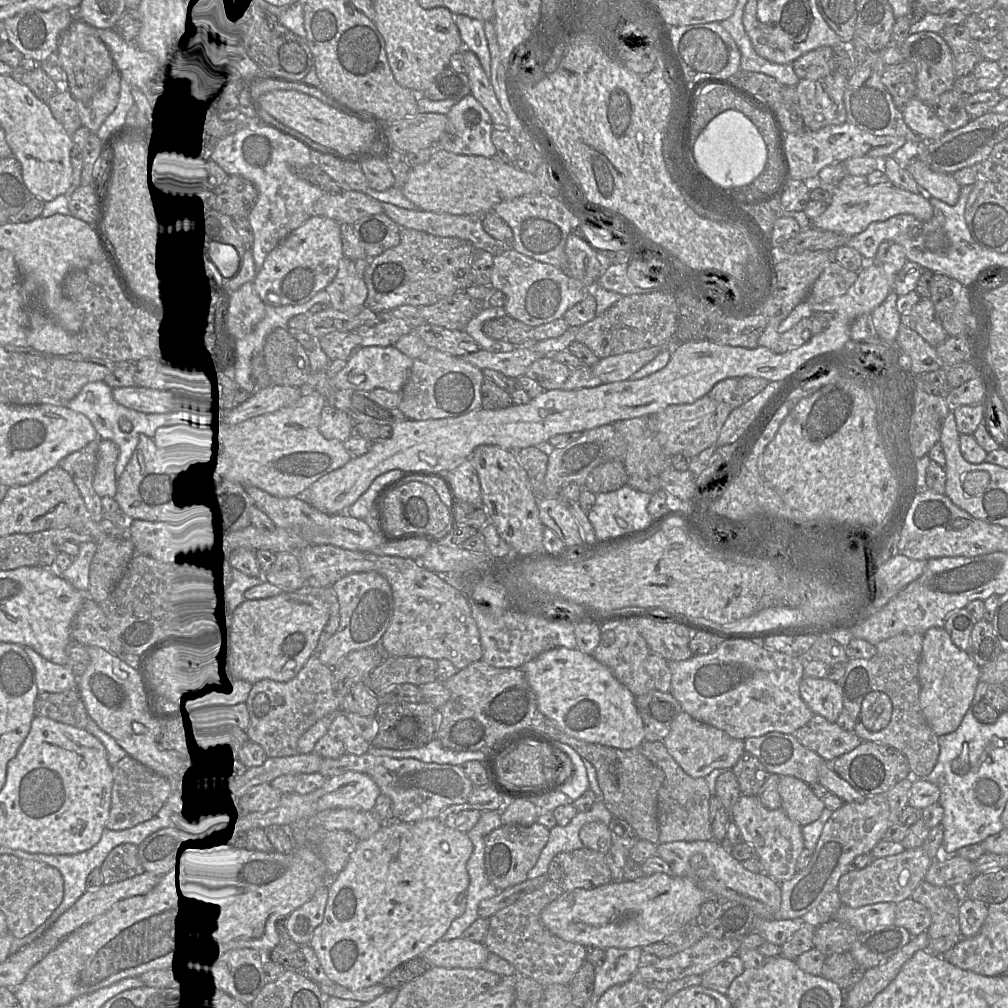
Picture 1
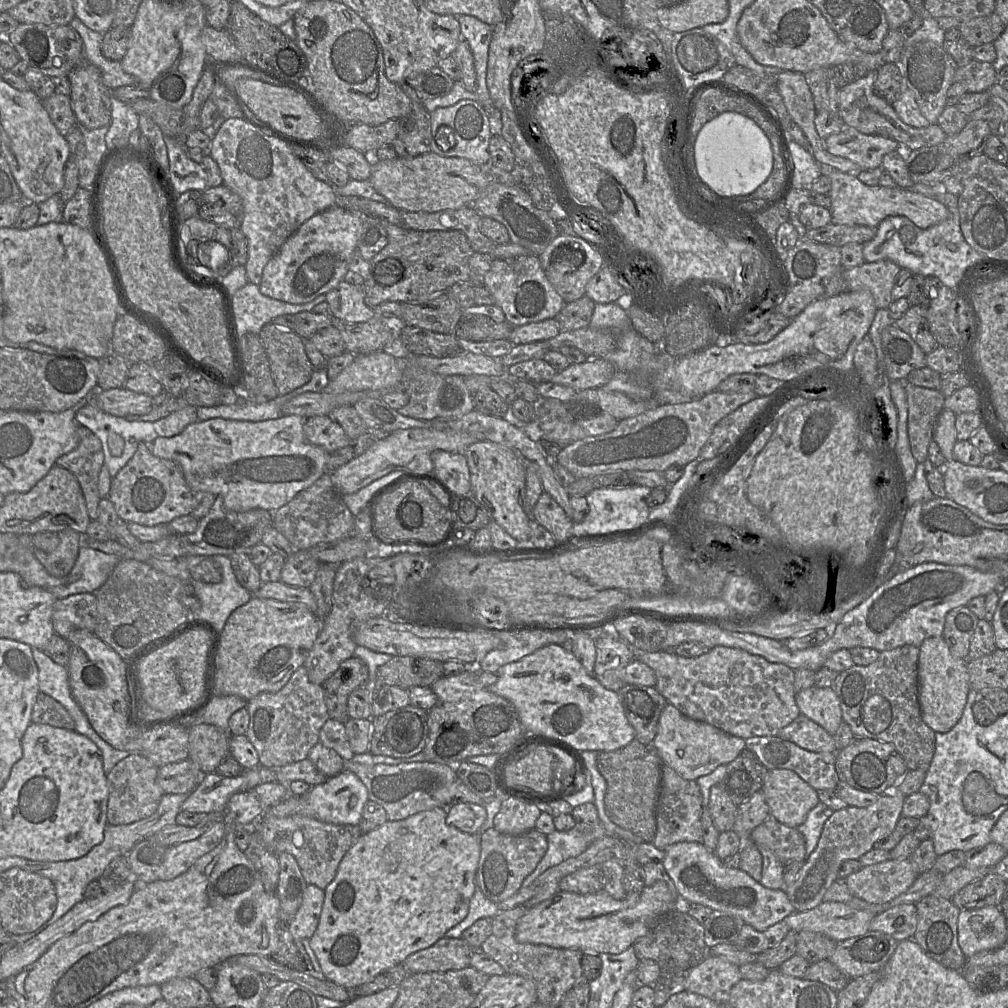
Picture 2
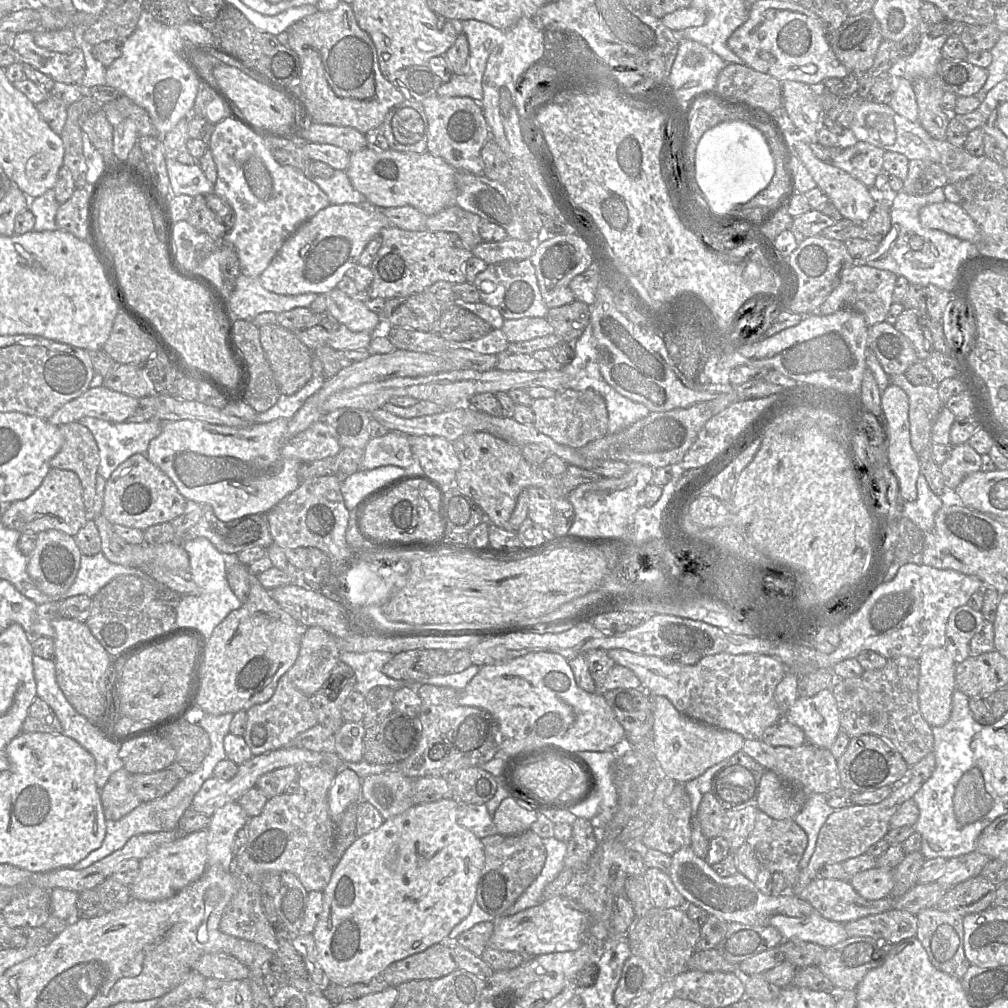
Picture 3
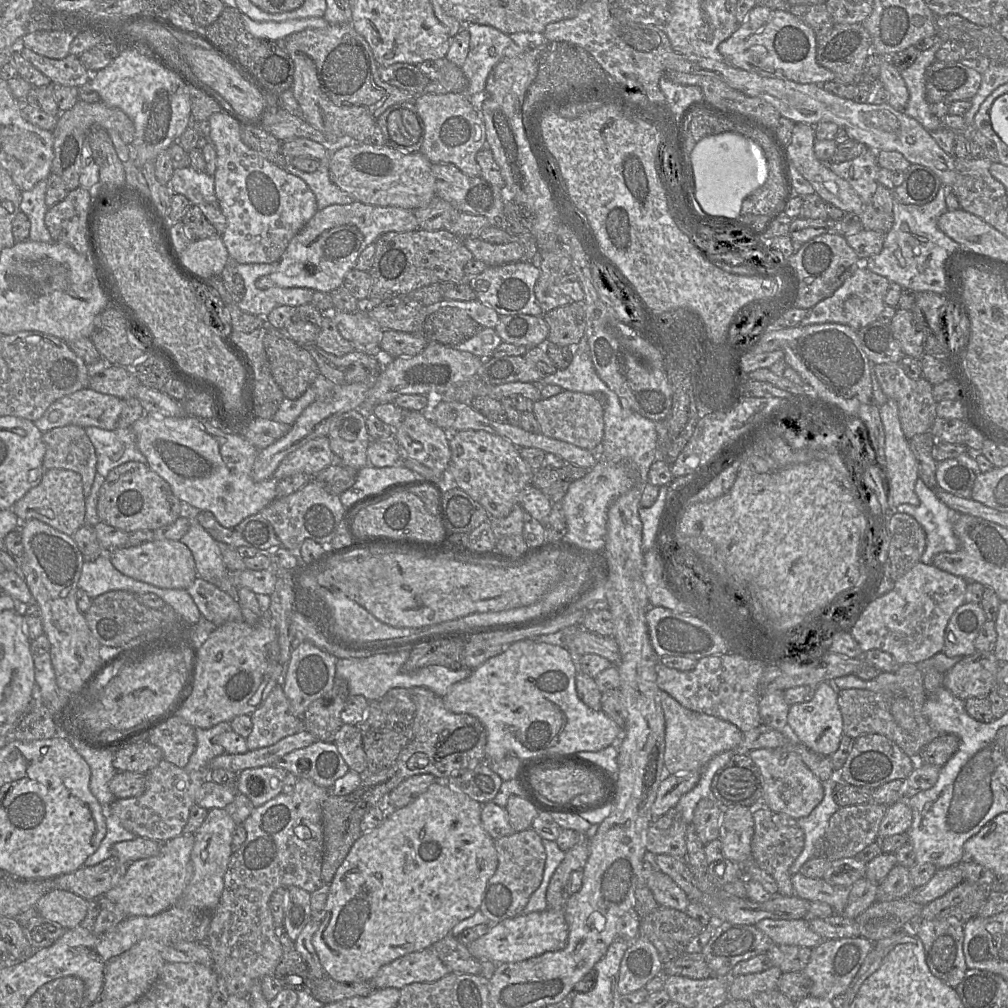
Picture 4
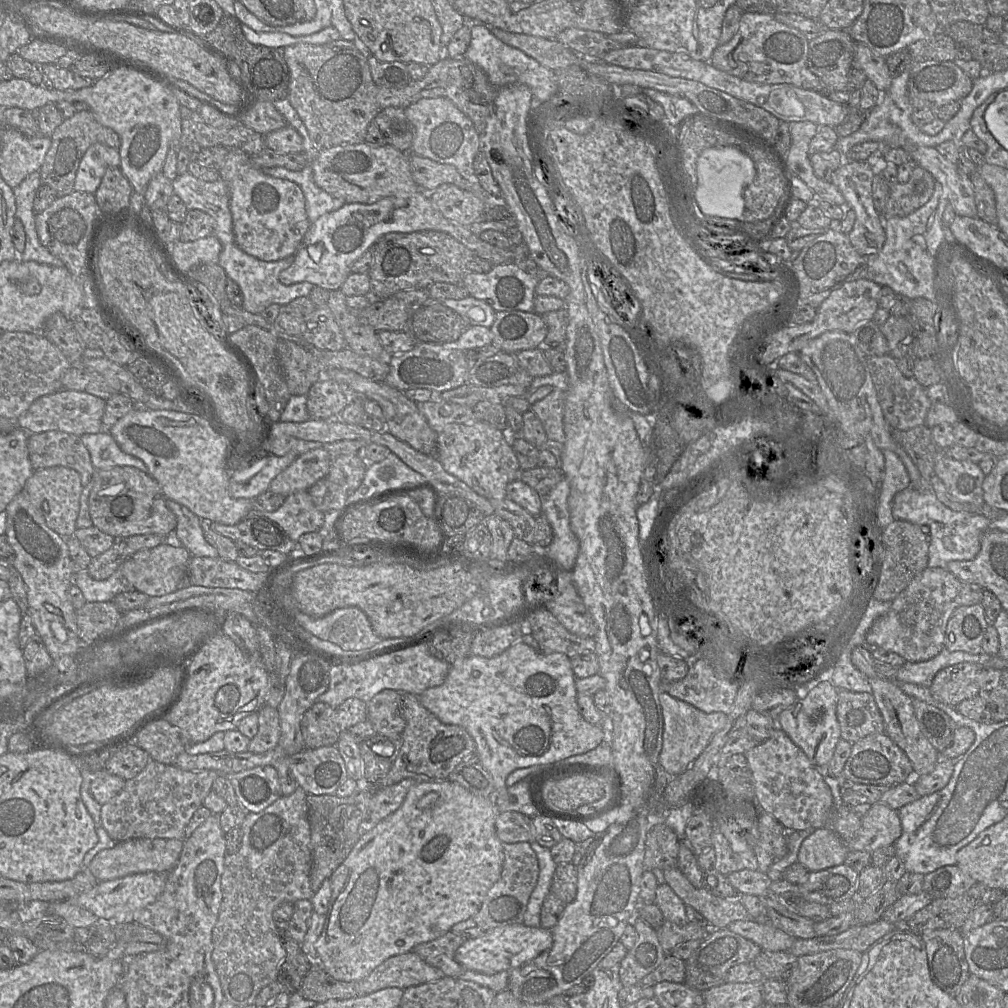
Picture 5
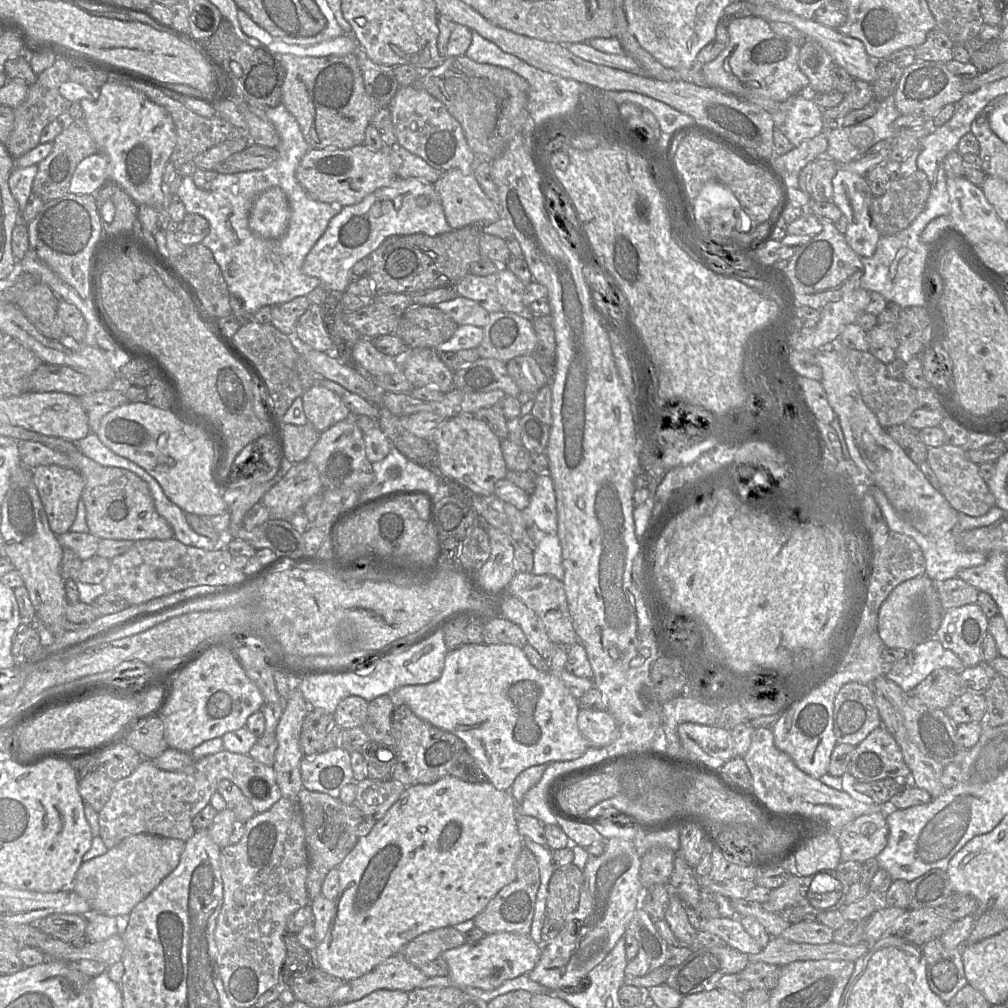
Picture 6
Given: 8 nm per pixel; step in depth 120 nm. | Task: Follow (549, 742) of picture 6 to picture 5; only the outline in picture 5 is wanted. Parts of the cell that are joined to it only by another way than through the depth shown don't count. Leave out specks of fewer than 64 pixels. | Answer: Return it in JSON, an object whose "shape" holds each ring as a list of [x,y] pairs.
{"shape":[[[519,640],[495,657],[486,658],[469,654],[463,659],[459,659],[450,666],[447,678],[442,685],[425,690],[418,698],[420,703],[442,723],[460,726],[472,736],[477,745],[477,756],[482,766],[492,776],[495,790],[497,790],[506,787],[507,776],[516,769],[546,765],[551,762],[565,760],[571,756],[584,754],[595,749],[607,737],[607,727],[590,724],[580,714],[577,705],[578,693],[575,681],[576,677],[571,667],[571,659],[566,654],[560,652],[540,653]]]}

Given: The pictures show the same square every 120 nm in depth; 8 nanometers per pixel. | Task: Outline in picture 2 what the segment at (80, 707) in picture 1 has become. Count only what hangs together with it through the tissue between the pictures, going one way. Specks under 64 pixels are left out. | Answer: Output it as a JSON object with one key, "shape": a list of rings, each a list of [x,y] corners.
{"shape":[[[39,692],[32,709],[31,723],[47,724],[75,731],[75,722],[65,707],[51,696]]]}

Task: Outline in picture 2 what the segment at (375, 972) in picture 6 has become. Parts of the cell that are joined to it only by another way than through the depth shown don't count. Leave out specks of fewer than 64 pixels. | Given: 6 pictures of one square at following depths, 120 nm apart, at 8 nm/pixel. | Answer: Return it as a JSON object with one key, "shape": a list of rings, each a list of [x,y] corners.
{"shape":[[[442,937],[432,946],[409,955],[401,964],[410,974],[460,970],[470,966],[474,951],[463,938]]]}

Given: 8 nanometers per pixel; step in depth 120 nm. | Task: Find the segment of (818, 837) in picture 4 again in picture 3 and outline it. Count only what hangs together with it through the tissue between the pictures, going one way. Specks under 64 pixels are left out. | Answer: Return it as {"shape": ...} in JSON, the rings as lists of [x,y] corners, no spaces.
{"shape":[[[811,793],[807,795],[803,808],[794,818],[808,837],[807,847],[799,862],[799,871],[808,865],[816,847],[819,831],[834,811],[836,810],[827,804],[825,794]]]}

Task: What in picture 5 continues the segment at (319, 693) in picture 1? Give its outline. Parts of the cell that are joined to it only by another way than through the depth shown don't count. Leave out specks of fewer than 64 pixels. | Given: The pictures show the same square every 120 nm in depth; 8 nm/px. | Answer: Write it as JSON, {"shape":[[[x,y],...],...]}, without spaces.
{"shape":[[[264,705],[258,714],[258,732],[250,740],[248,751],[264,753],[279,745],[281,735],[278,708]]]}

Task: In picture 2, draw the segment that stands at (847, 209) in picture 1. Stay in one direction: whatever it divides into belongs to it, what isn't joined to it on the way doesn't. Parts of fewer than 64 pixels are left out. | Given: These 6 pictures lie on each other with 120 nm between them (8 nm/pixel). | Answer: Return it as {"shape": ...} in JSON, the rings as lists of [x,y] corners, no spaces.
{"shape":[[[820,164],[821,175],[831,180],[831,223],[848,226],[877,227],[888,216],[905,216],[920,229],[939,224],[949,216],[947,207],[936,200],[909,189],[867,186],[856,175],[841,172],[827,164]]]}

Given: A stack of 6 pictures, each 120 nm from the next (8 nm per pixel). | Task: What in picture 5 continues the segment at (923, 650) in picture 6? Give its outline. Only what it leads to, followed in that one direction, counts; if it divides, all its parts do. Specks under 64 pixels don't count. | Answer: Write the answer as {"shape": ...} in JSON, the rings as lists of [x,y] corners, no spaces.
{"shape":[[[945,647],[930,660],[923,662],[905,662],[898,668],[894,679],[899,682],[912,683],[930,687],[935,675],[942,669],[963,662],[979,663],[980,654],[972,655],[966,652],[949,652]]]}

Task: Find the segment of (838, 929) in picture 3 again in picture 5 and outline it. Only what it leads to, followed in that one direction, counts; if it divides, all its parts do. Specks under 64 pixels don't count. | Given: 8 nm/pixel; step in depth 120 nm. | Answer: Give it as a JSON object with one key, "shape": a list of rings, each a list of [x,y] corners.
{"shape":[[[734,921],[727,928],[754,942],[762,950],[772,952],[788,951],[796,939],[771,924],[760,924],[755,921]]]}

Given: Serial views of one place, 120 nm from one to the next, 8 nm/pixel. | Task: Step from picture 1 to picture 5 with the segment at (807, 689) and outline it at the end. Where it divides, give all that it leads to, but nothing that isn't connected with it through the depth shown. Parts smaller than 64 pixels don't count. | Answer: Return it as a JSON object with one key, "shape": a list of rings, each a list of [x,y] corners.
{"shape":[[[823,681],[813,688],[804,699],[784,710],[775,720],[776,729],[782,729],[806,754],[810,762],[820,768],[827,768],[841,738],[836,713],[837,699],[838,689],[831,682]]]}

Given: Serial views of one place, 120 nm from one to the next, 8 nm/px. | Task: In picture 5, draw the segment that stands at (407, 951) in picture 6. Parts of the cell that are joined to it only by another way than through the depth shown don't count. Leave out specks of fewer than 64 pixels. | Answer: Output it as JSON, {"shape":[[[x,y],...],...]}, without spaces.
{"shape":[[[449,931],[433,941],[417,945],[412,951],[418,954],[427,964],[440,969],[445,976],[458,978],[466,969],[455,960],[455,953],[464,942],[465,940],[460,935]]]}

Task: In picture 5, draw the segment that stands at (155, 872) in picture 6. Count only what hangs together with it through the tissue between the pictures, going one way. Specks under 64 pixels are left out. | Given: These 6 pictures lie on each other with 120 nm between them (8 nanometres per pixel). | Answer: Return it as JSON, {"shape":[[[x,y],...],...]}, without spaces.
{"shape":[[[132,838],[121,841],[112,848],[101,850],[90,862],[88,869],[99,882],[146,872],[169,872],[177,864],[183,840],[170,838]]]}

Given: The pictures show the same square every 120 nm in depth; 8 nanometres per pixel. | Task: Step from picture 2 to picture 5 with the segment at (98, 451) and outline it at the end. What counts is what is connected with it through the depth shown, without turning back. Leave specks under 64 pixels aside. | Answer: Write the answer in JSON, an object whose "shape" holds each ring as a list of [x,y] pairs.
{"shape":[[[48,431],[33,434],[27,441],[29,459],[34,471],[50,467],[67,467],[77,471],[85,487],[93,478],[95,468],[81,436]]]}

